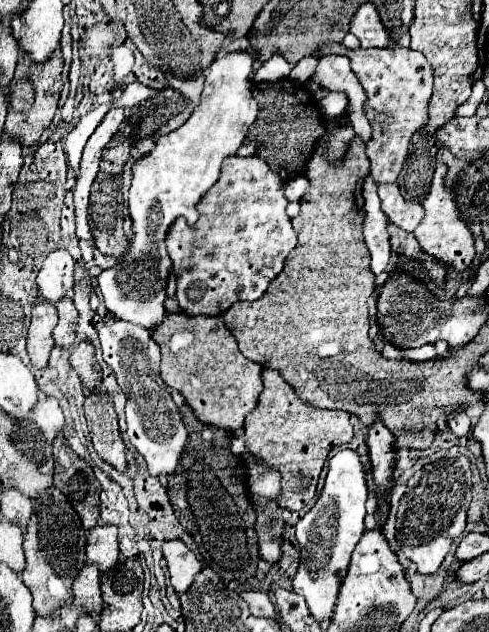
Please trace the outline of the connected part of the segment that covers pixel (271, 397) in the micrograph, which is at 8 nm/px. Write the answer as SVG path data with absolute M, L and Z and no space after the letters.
M264 368L263 391L259 393L257 407L245 417L247 447L265 467L275 467L281 473L281 493L277 505L289 511L303 511L315 497L317 479L329 451L341 443L349 443L353 427L345 411L329 411L309 407L299 401L293 388L278 371Z

